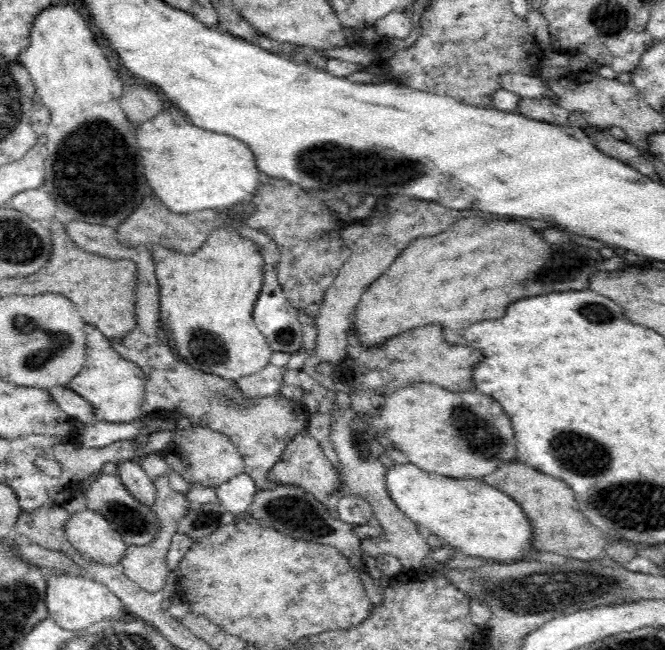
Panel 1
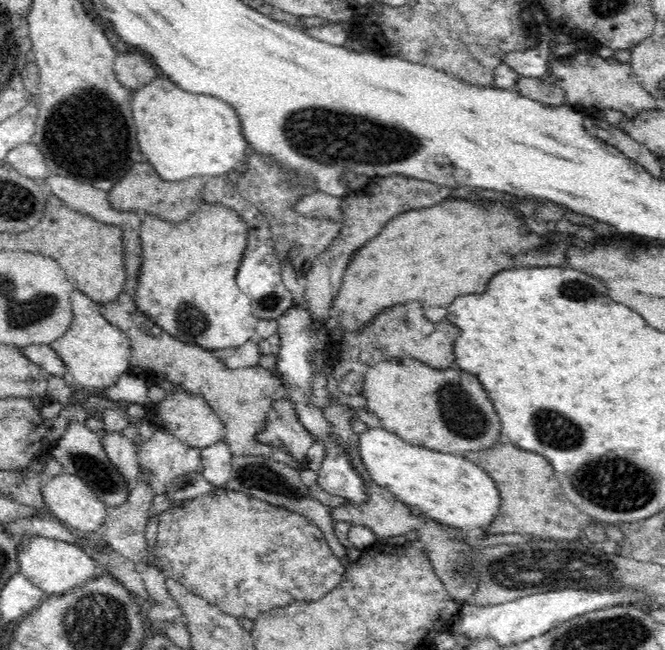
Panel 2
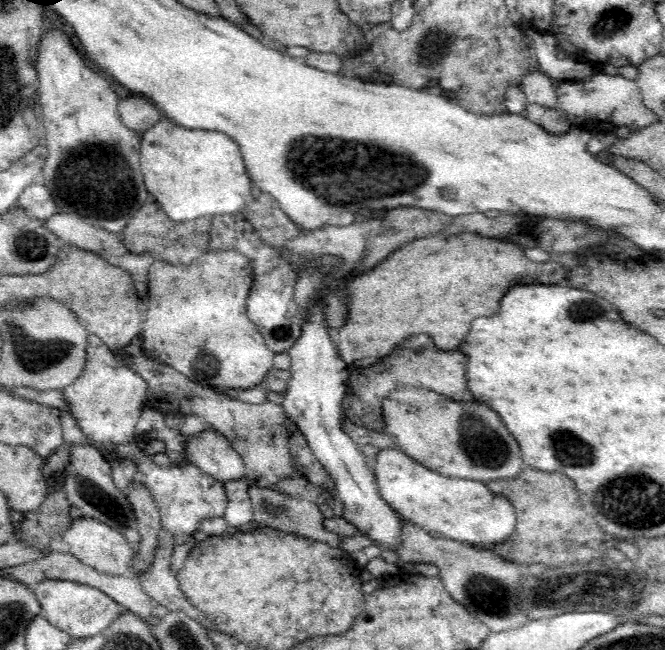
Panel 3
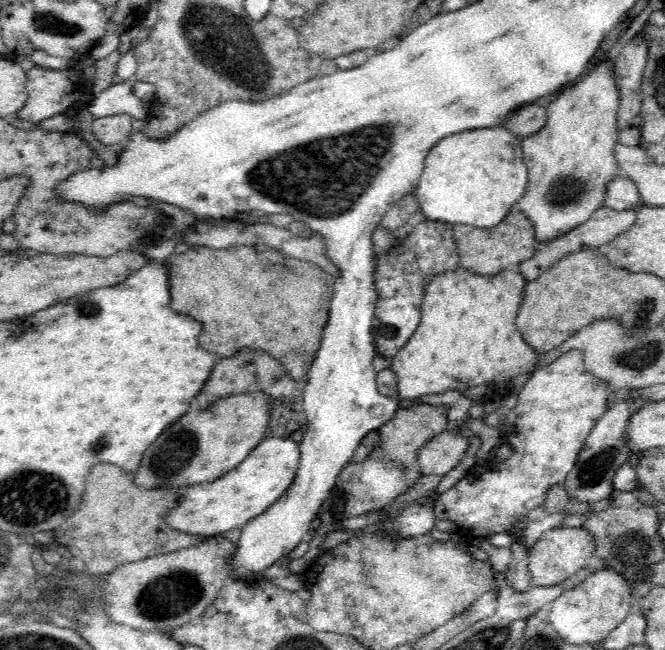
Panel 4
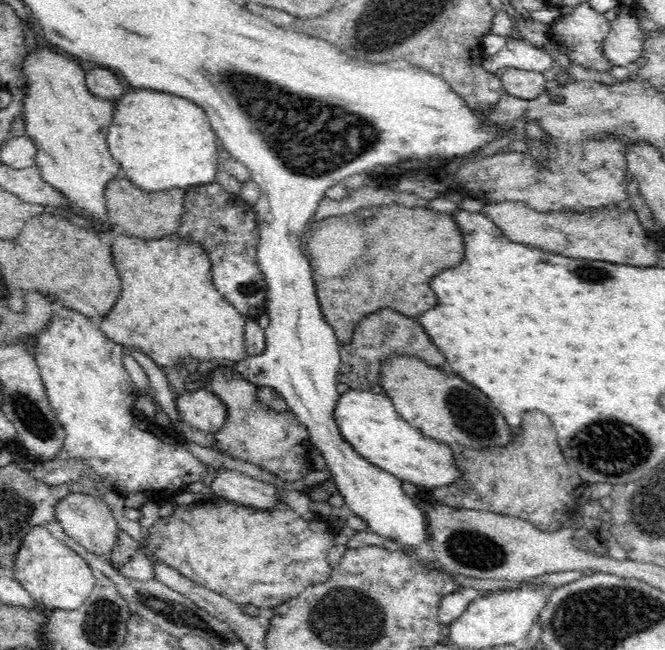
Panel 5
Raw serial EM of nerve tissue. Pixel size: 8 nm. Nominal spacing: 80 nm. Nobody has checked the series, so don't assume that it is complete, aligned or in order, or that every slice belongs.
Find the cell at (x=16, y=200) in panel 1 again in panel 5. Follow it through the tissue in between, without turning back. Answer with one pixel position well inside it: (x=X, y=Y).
(x=21, y=152)

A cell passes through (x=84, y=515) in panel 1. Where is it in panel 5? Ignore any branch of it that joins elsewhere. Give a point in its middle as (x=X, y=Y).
(x=88, y=519)

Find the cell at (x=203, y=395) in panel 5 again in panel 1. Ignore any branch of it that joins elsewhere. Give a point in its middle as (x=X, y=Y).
(x=204, y=457)

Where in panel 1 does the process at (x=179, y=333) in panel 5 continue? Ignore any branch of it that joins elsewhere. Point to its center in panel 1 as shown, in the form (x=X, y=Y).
(x=207, y=298)

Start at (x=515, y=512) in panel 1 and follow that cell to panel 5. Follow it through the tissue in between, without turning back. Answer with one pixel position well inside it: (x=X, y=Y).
(x=369, y=421)

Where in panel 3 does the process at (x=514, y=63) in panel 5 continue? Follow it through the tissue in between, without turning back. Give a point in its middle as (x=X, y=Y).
(x=541, y=90)

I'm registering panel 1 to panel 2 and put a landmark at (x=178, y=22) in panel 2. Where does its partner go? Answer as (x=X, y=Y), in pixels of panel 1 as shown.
(x=181, y=59)

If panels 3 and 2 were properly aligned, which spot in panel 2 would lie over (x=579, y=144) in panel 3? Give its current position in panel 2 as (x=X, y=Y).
(x=572, y=123)

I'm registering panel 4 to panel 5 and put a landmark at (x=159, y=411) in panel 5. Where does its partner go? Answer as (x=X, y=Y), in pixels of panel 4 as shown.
(x=481, y=451)

